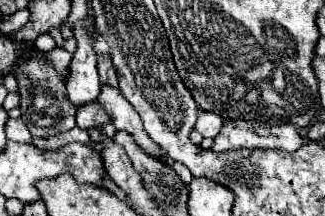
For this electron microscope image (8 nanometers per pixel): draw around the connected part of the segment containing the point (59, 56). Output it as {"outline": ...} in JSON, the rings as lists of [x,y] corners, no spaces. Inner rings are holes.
{"outline":[[[53,48],[53,50],[47,54],[47,58],[49,58],[51,64],[57,68],[57,72],[61,74],[61,78],[65,78],[65,74],[67,74],[67,70],[69,70],[69,64],[71,64],[71,54],[69,54],[67,50],[63,50],[63,48]]]}

